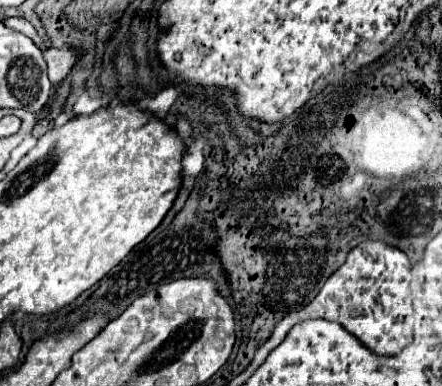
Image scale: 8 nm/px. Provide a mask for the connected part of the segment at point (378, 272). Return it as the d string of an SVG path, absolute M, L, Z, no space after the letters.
M364 241L354 247L348 253L346 261L338 267L338 271L328 277L322 291L316 295L316 299L312 299L310 305L286 315L274 325L270 339L262 347L258 347L252 361L260 365L262 359L266 359L268 351L278 347L278 343L286 337L286 331L290 331L292 323L318 317L326 321L338 321L344 329L348 329L376 353L396 355L396 351L402 351L412 341L414 325L414 309L410 295L410 261L406 253L382 241Z

